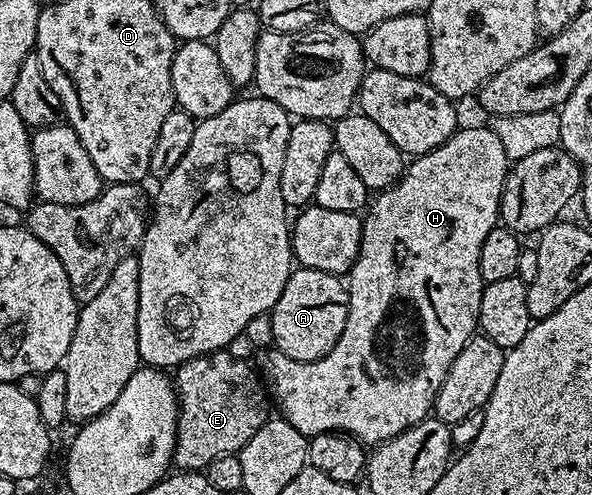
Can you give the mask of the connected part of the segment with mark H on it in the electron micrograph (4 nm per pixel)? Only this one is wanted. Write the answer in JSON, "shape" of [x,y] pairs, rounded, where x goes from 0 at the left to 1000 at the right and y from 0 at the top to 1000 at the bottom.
{"shape":[[[828,255],[785,257],[770,263],[769,271],[758,277],[758,285],[752,285],[738,301],[716,313],[699,315],[682,335],[679,354],[659,378],[639,388],[625,404],[623,416],[611,436],[613,477],[606,497],[606,515],[590,549],[586,646],[583,665],[576,665],[576,681],[569,681],[569,697],[563,697],[563,705],[556,705],[556,713],[549,721],[527,733],[497,733],[470,705],[453,707],[446,715],[453,717],[444,725],[441,758],[463,812],[465,806],[471,812],[470,836],[510,879],[524,883],[541,879],[546,871],[581,871],[584,879],[595,879],[615,899],[639,899],[671,883],[684,867],[704,859],[713,846],[723,844],[730,836],[738,794],[745,786],[772,713],[779,713],[779,705],[785,705],[796,679],[804,675],[809,657],[809,626],[813,624],[813,592],[819,578],[809,541],[813,487],[819,487],[819,479],[845,448],[843,408],[858,354],[860,323],[840,269],[833,269]]]}

